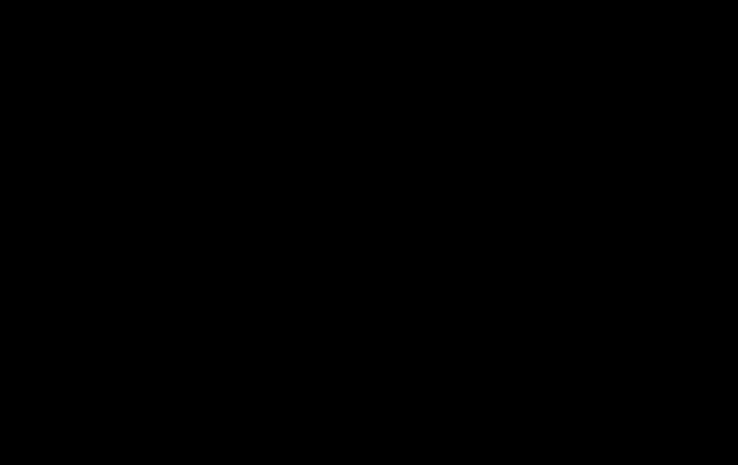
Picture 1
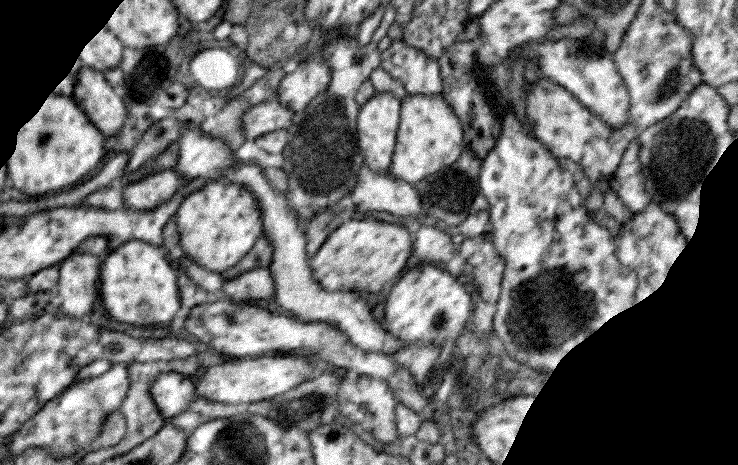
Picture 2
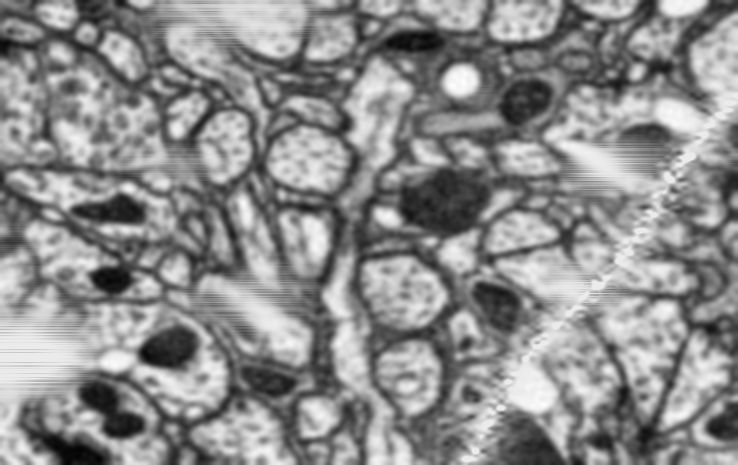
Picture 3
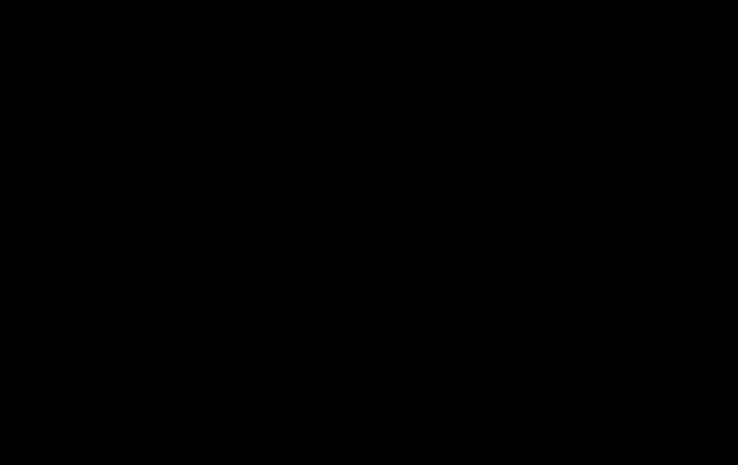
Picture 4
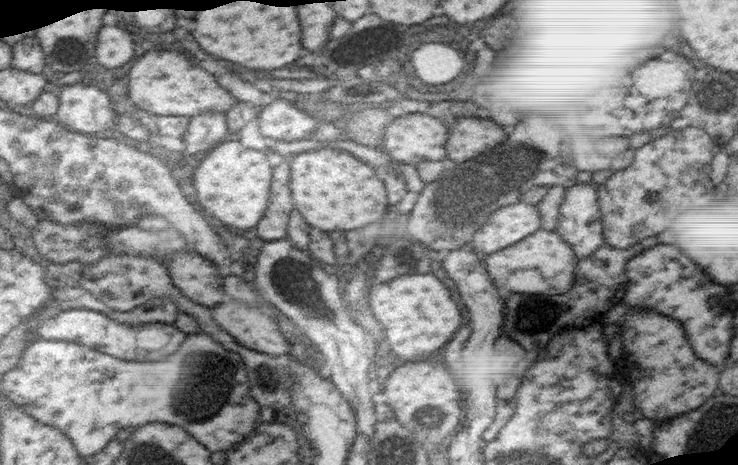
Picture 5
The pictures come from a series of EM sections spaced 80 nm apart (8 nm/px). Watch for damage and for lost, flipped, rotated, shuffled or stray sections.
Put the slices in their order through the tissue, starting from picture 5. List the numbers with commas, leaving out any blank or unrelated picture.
5, 2, 3

